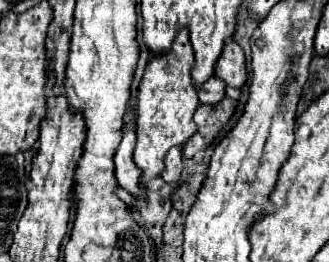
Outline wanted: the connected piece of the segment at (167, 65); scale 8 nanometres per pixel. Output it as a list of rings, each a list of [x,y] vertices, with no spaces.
[[[181,29],[169,51],[163,55],[153,55],[147,63],[145,75],[139,85],[137,95],[137,121],[135,121],[135,133],[137,133],[137,145],[133,151],[135,165],[143,171],[143,183],[147,183],[153,177],[159,177],[163,171],[163,157],[165,153],[185,143],[195,133],[193,113],[199,107],[195,83],[191,79],[191,65],[193,65],[193,49],[189,43],[189,31]]]

